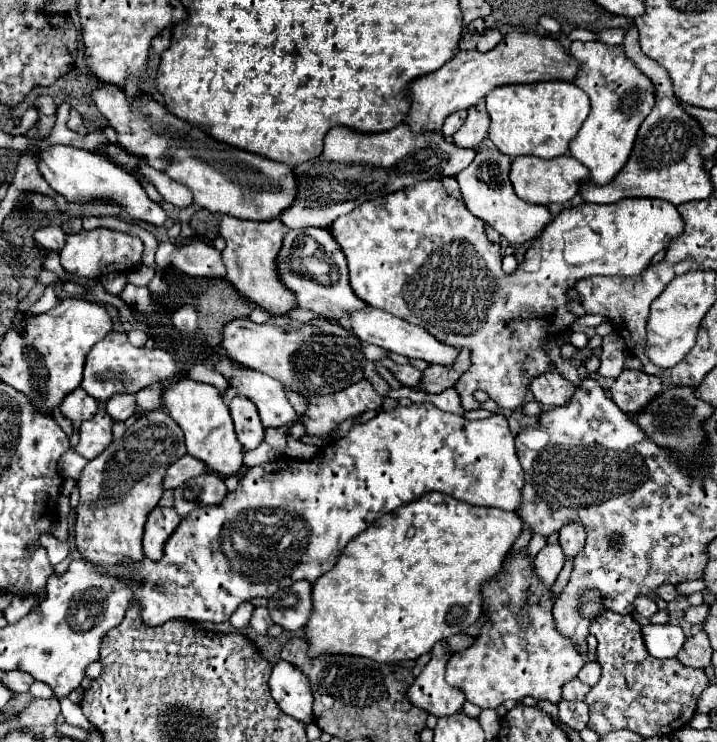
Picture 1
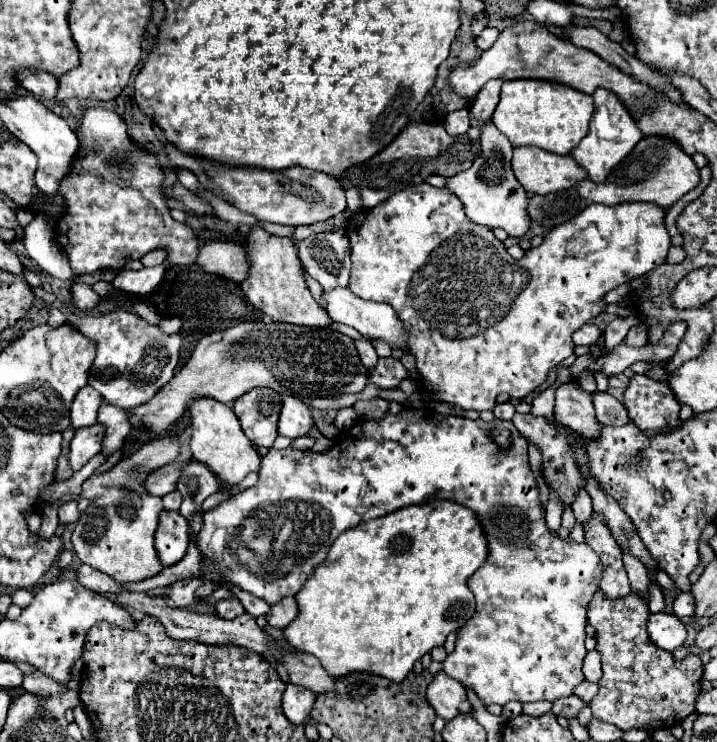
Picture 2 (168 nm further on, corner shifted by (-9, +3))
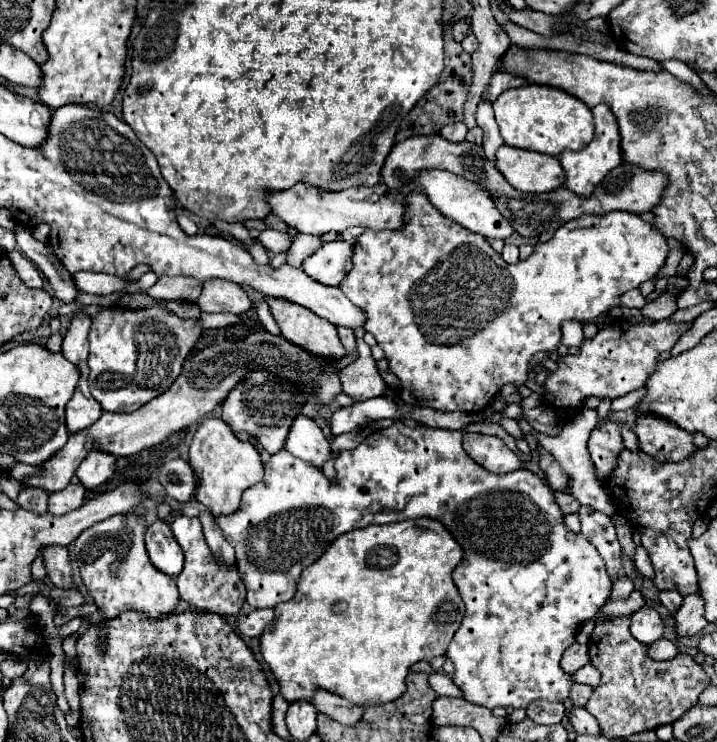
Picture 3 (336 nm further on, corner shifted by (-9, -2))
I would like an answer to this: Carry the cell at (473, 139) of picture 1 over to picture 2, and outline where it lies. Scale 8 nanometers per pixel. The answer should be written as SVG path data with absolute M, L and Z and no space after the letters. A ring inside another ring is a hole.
M490 80L490 82L486 82L486 86L480 88L480 92L476 94L476 98L470 106L470 112L474 118L478 118L480 122L486 122L492 118L496 106L498 106L500 86L502 86L502 80Z

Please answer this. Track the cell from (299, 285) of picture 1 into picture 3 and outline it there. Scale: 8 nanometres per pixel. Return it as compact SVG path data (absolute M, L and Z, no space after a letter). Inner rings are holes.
M332 241L304 259L302 269L322 285L340 285L352 267L352 245L348 241Z

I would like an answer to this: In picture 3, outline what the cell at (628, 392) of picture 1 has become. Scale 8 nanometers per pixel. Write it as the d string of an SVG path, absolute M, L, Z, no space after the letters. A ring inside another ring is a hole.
M642 413L634 425L640 449L656 461L680 461L694 451L692 435L654 413Z

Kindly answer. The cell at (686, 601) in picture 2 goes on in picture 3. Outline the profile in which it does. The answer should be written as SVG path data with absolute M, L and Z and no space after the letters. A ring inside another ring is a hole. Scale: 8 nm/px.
M660 591L660 601L670 613L676 613L682 605L682 595L678 591L664 591L664 593Z

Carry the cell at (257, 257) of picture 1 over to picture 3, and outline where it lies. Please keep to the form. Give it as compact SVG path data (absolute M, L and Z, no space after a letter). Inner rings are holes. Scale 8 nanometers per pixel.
M264 297L264 301L268 303L270 313L276 319L282 335L290 343L314 351L314 355L328 355L332 359L340 359L346 355L336 327L326 319L320 319L306 307L300 307L286 299Z

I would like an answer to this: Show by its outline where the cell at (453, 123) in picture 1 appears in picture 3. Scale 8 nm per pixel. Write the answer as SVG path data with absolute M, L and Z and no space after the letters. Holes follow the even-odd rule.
M460 121L460 123L450 123L450 125L444 125L440 135L448 141L464 141L466 139L466 133L468 133L468 127Z

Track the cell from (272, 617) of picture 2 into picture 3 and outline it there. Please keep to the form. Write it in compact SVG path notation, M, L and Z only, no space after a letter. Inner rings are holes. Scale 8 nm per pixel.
M250 611L246 615L238 617L238 629L242 635L248 637L260 637L264 629L276 619L274 611Z

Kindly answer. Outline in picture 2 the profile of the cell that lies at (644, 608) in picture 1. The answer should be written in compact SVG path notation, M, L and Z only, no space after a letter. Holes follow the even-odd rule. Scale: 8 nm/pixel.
M628 552L622 554L622 562L624 562L624 568L626 568L626 574L628 574L628 580L630 580L632 590L638 592L638 594L642 594L642 596L646 596L648 594L650 576L648 576L644 564L636 556L632 556Z

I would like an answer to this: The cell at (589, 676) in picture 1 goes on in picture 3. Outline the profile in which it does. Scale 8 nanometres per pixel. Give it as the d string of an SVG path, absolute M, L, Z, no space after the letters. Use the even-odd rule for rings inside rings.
M590 663L580 667L572 677L574 677L576 683L586 683L590 687L596 687L600 683L600 671L594 665L590 665Z

